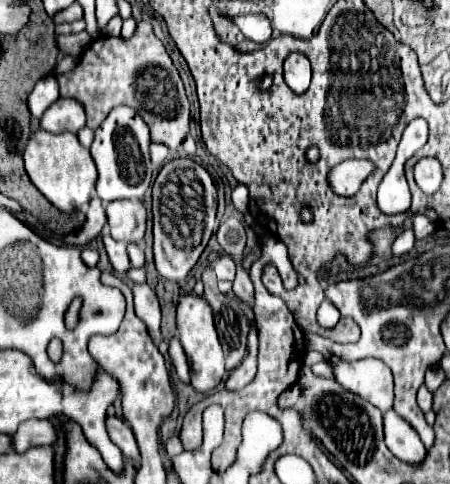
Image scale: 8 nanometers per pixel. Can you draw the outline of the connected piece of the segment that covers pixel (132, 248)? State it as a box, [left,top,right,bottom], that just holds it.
[127,245,145,269]

